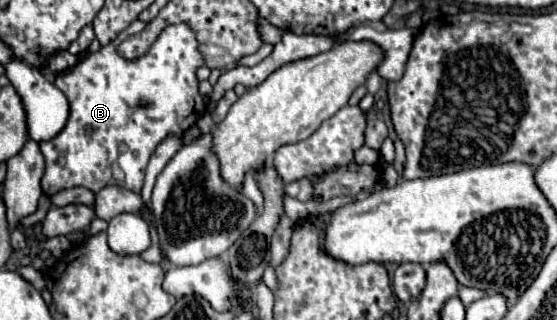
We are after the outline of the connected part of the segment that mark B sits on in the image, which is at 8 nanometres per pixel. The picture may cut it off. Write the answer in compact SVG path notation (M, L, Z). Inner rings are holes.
M133 21L115 41L55 77L53 85L69 101L69 119L59 135L39 143L45 157L45 173L41 177L45 195L71 187L87 187L97 193L107 183L119 183L139 193L145 167L159 141L171 133L181 135L205 115L205 101L199 95L195 77L197 67L205 63L197 51L193 31L185 23L167 25L149 51L137 59L125 59L117 53L117 45L123 39L141 33L145 27L147 23ZM117 167L119 175L113 177Z

